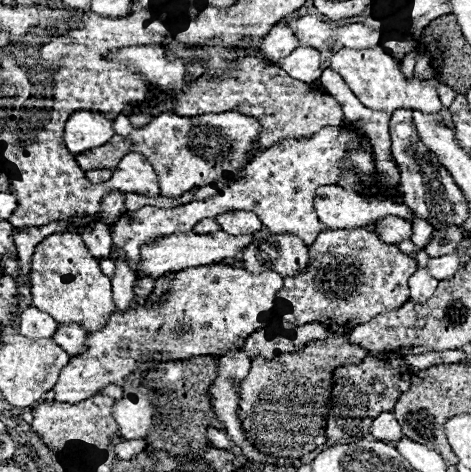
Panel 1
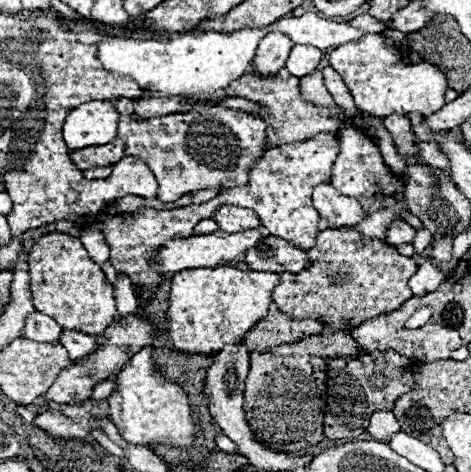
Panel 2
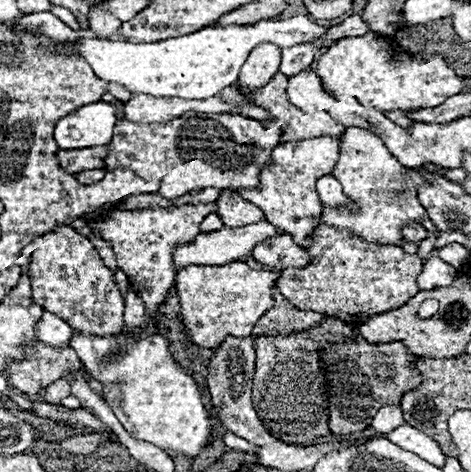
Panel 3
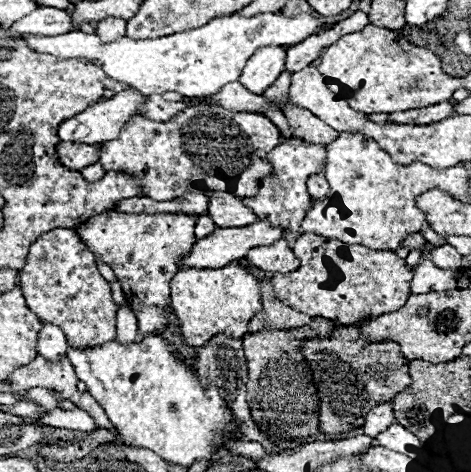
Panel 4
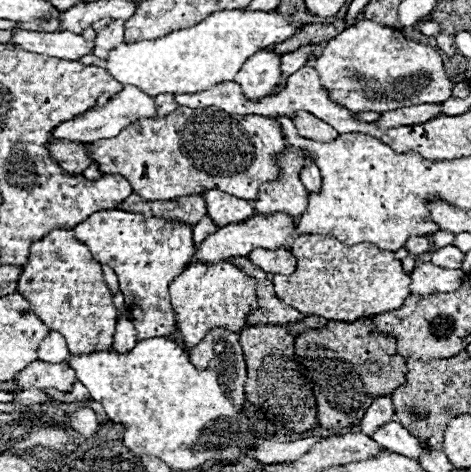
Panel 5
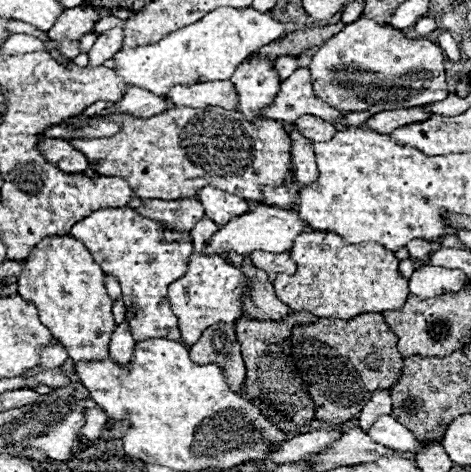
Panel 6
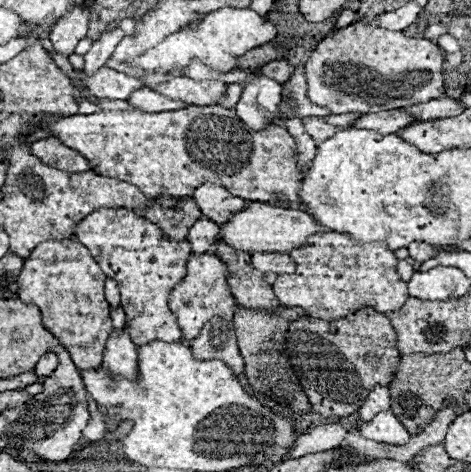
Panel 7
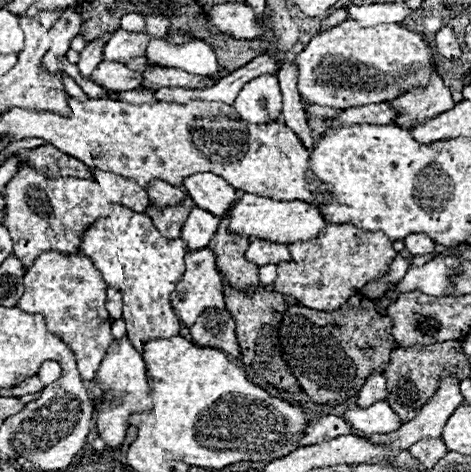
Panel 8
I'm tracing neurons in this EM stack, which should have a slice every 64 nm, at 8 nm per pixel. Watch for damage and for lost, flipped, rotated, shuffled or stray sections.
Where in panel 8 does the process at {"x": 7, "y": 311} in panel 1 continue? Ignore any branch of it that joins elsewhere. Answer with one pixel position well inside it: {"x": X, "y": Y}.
{"x": 5, "y": 287}

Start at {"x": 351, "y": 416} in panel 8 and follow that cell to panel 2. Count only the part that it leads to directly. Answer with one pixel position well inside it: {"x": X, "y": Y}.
{"x": 426, "y": 457}

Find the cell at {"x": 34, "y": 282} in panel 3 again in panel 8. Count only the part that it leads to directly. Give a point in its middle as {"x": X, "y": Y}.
{"x": 70, "y": 293}

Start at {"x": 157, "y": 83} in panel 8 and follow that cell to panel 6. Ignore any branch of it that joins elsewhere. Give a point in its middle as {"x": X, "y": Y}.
{"x": 221, "y": 93}

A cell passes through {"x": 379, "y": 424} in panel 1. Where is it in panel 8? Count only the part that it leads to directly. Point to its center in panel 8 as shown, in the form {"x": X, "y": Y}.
{"x": 375, "y": 389}

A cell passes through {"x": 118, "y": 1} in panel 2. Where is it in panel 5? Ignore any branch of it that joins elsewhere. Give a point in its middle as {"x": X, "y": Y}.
{"x": 110, "y": 38}

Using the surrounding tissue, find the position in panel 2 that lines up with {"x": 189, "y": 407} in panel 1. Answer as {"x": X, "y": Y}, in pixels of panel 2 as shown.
{"x": 189, "y": 407}

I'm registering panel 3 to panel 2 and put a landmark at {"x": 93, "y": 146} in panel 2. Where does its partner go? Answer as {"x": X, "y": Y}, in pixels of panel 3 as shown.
{"x": 86, "y": 150}

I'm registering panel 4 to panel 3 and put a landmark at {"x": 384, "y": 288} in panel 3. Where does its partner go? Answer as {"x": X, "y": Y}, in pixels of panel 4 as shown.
{"x": 377, "y": 292}

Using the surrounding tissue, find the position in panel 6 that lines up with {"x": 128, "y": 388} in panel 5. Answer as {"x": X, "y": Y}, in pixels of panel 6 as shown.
{"x": 128, "y": 388}

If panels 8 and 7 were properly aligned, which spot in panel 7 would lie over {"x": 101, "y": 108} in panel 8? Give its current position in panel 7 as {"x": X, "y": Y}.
{"x": 103, "y": 115}

